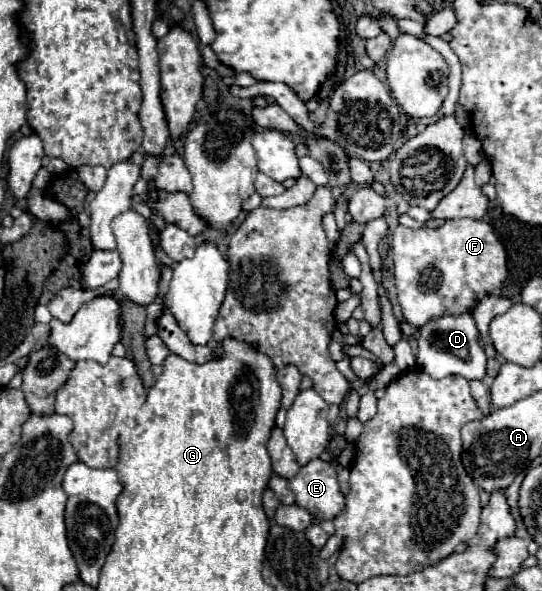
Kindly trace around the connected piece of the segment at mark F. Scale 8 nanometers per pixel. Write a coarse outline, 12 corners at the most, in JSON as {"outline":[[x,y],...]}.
{"outline":[[399,225],[397,297],[413,327],[499,295],[491,225]]}

